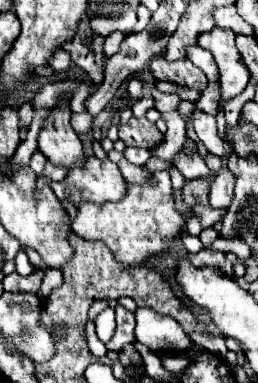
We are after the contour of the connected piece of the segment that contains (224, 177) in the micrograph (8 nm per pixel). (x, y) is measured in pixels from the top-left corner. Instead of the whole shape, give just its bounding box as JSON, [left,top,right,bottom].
[210,166,232,210]

